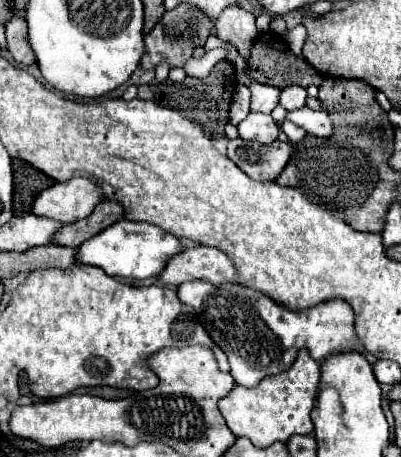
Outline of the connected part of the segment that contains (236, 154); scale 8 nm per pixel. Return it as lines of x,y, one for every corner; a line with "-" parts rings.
232,139
228,143
228,157
254,181
274,181
292,157
292,145
272,141
270,145

